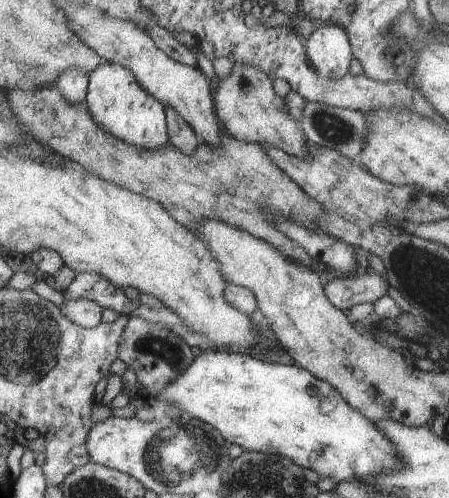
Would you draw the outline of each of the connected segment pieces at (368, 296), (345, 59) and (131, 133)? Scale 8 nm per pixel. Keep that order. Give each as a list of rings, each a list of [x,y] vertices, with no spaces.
[[[369,269],[359,276],[351,278],[333,278],[326,284],[327,298],[339,308],[347,312],[349,308],[363,302],[371,304],[383,298],[389,290],[390,281]]]
[[[320,22],[305,42],[308,59],[323,78],[341,80],[349,74],[354,52],[350,36],[344,28]]]
[[[103,61],[91,72],[88,89],[87,108],[105,132],[145,150],[159,150],[170,143],[165,104],[149,96],[129,68]]]

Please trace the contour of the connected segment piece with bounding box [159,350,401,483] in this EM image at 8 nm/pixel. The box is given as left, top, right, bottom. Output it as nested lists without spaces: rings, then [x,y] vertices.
[[[203,351],[181,376],[167,384],[159,398],[181,408],[184,414],[211,424],[229,443],[238,444],[245,451],[277,452],[283,458],[295,460],[299,466],[303,464],[315,471],[320,478],[330,478],[333,482],[365,482],[371,476],[401,468],[395,446],[380,432],[376,422],[351,406],[329,382],[315,378],[309,370],[297,364],[267,362],[244,354]]]

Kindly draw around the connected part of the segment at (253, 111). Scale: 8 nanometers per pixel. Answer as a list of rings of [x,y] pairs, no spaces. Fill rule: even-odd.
[[[234,63],[229,76],[216,79],[213,91],[216,112],[225,133],[249,144],[276,146],[301,160],[309,156],[310,141],[301,122],[295,120],[286,100],[275,90],[274,81],[263,70],[251,64]]]

